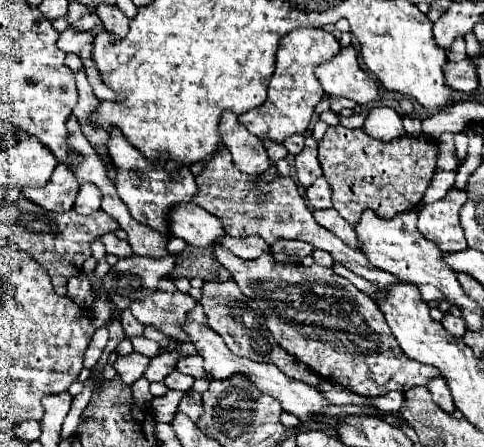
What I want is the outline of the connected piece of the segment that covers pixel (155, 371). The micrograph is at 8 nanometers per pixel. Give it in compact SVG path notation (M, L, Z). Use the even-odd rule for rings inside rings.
M183 342L183 344L181 344L177 350L173 350L173 352L163 350L163 352L159 352L157 356L153 356L153 358L149 360L149 366L147 366L147 370L143 372L143 376L145 376L149 382L163 380L163 378L175 368L177 360L181 360L181 358L185 358L185 356L189 356L189 354L197 354L197 350L193 348L193 344L189 344L189 342Z

